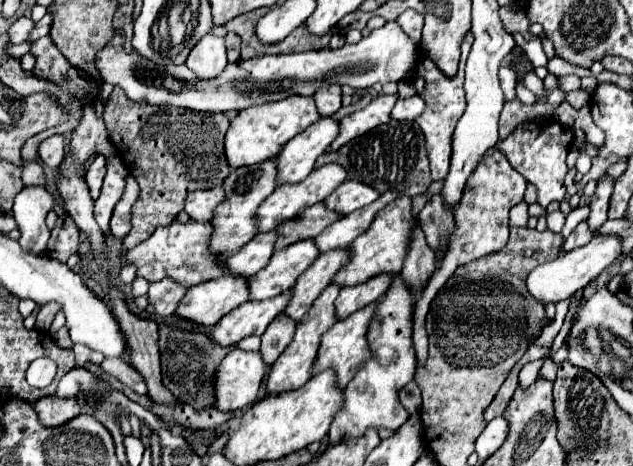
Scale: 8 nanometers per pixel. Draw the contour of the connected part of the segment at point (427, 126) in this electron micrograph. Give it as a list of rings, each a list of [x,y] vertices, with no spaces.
[[[471,31],[465,35],[463,45],[461,45],[461,63],[459,63],[459,73],[455,79],[447,79],[441,75],[441,71],[431,63],[431,59],[423,59],[417,65],[417,75],[415,75],[415,89],[417,95],[425,101],[425,111],[415,119],[417,125],[421,127],[425,135],[425,147],[427,147],[427,157],[429,157],[429,169],[431,169],[431,179],[441,181],[449,173],[449,157],[451,157],[451,137],[455,131],[457,121],[461,119],[465,111],[465,91],[463,91],[463,65],[465,57],[469,55],[471,49]]]

